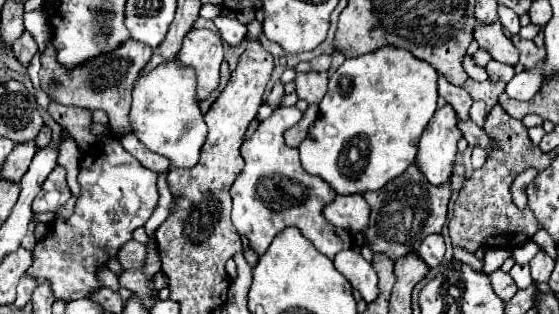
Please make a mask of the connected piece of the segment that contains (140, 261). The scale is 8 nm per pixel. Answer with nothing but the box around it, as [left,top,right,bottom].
[118,239,146,269]

